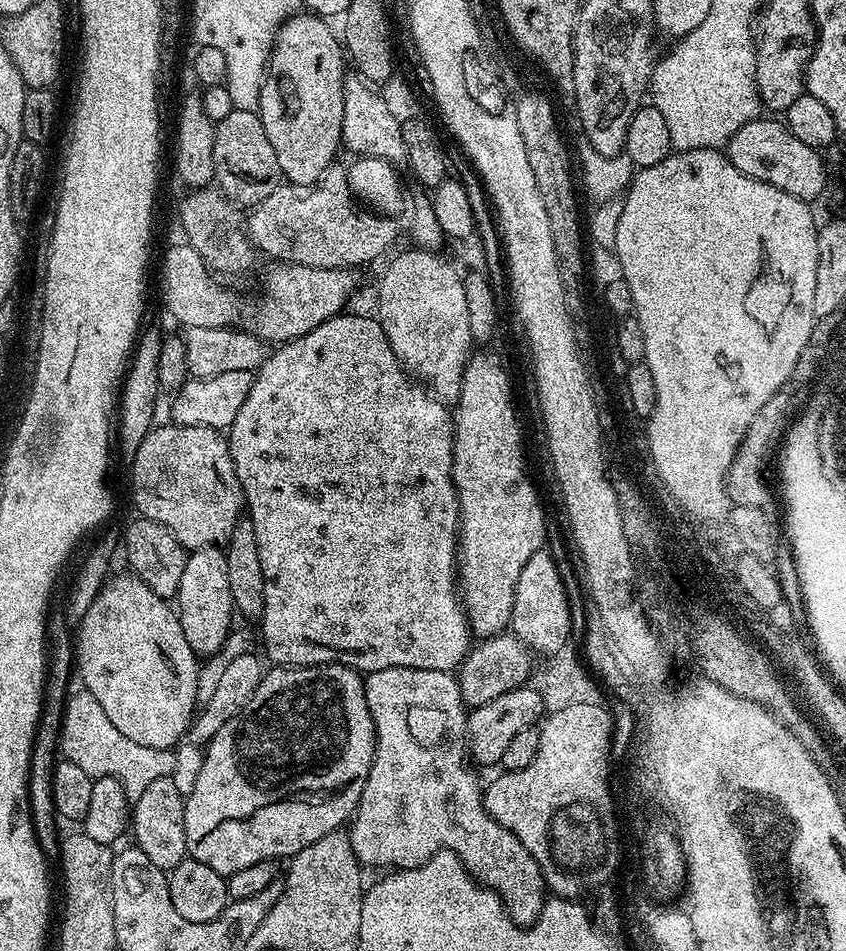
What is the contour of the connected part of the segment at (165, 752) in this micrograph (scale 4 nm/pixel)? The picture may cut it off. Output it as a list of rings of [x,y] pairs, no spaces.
[[[83,690],[73,691],[64,702],[64,719],[60,721],[60,743],[58,752],[61,757],[74,766],[86,770],[93,778],[97,776],[115,776],[122,782],[122,790],[126,790],[129,801],[135,802],[150,782],[166,779],[173,775],[176,768],[176,752],[171,748],[155,748],[154,746],[138,746],[138,742],[130,742],[126,734],[121,732],[106,718],[102,706],[98,706],[98,698]]]

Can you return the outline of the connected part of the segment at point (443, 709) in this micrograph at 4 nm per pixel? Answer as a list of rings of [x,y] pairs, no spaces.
[[[387,668],[364,676],[364,693],[376,731],[376,749],[370,774],[360,785],[362,798],[350,820],[348,837],[357,860],[365,869],[417,868],[445,848],[458,854],[472,879],[491,892],[500,893],[500,900],[515,924],[534,923],[544,909],[544,875],[538,862],[534,862],[534,854],[506,826],[498,823],[484,804],[482,783],[476,777],[477,769],[468,750],[468,712],[460,696],[459,679],[451,672],[438,670]]]

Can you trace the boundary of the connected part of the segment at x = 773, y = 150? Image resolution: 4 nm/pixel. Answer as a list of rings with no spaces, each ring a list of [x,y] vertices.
[[[761,118],[746,122],[742,130],[738,130],[728,139],[726,155],[742,174],[755,180],[766,182],[770,186],[778,186],[778,190],[786,190],[794,198],[805,202],[813,202],[820,195],[825,195],[829,187],[828,169],[824,157],[817,149],[806,146],[799,138],[790,134],[787,123],[776,118]]]

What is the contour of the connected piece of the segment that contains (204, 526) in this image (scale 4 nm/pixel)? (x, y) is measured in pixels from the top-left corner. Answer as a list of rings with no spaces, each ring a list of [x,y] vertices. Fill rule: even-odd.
[[[173,422],[153,427],[138,447],[138,452],[134,454],[134,458],[130,461],[132,468],[132,500],[136,503],[136,508],[141,517],[145,520],[153,520],[162,526],[166,526],[170,530],[170,534],[174,534],[174,538],[185,550],[195,550],[197,548],[215,548],[217,546],[227,545],[228,540],[232,537],[232,531],[236,528],[237,522],[242,518],[242,513],[245,511],[244,491],[238,482],[238,474],[234,470],[234,462],[232,455],[228,449],[228,442],[225,433],[219,428],[207,428],[202,425],[182,425],[179,426]]]

